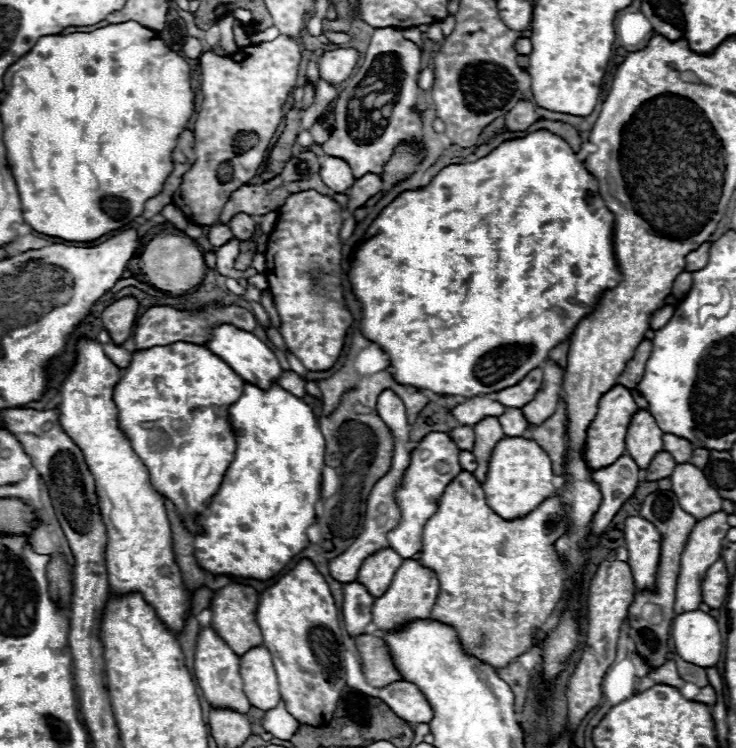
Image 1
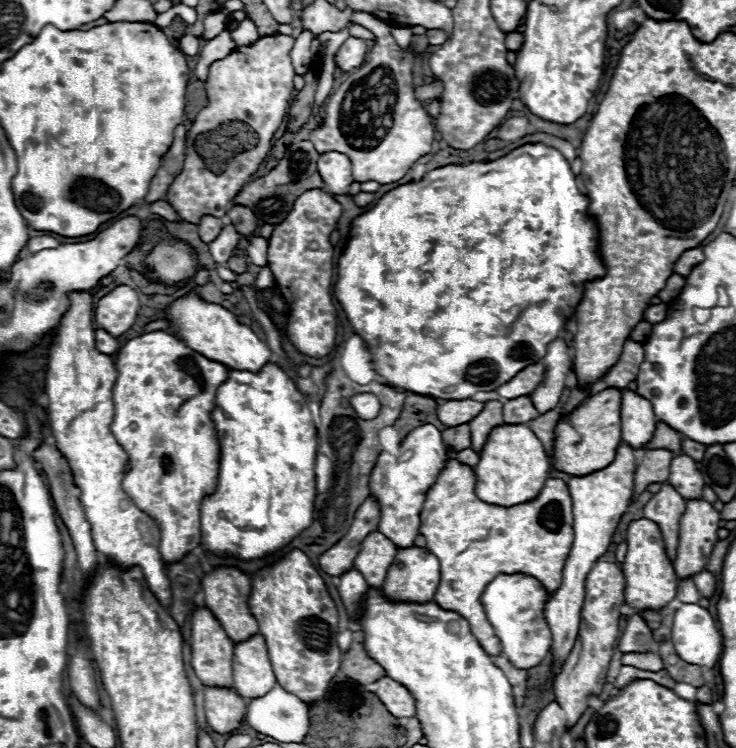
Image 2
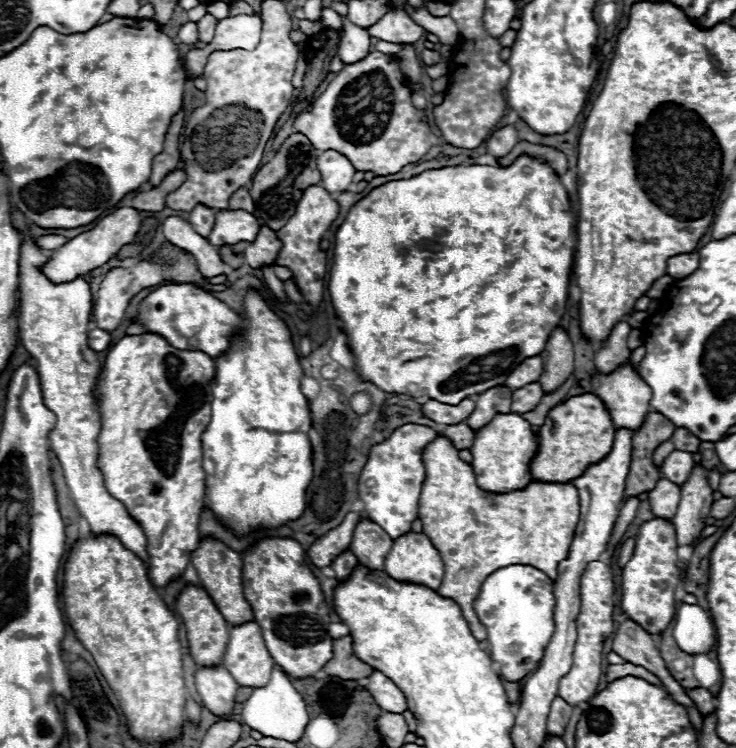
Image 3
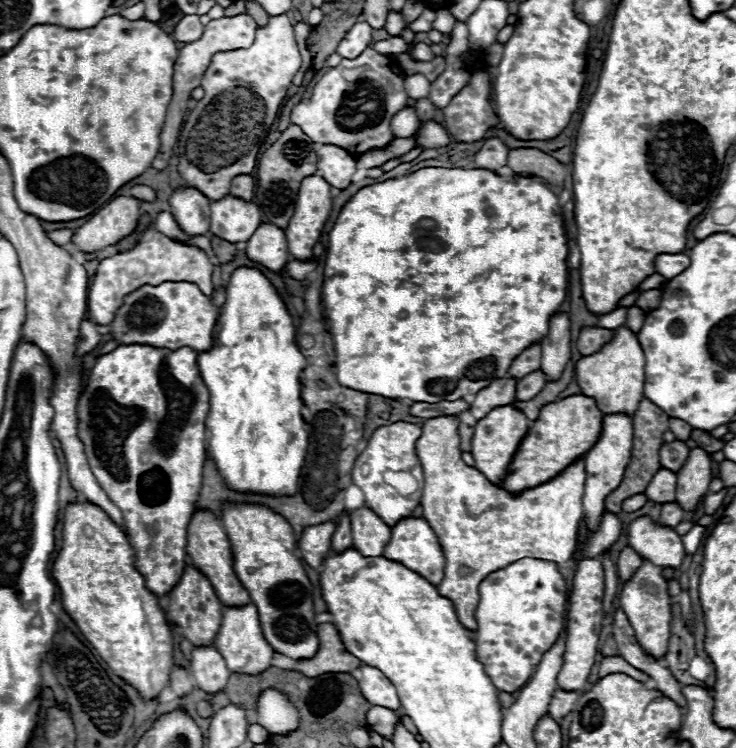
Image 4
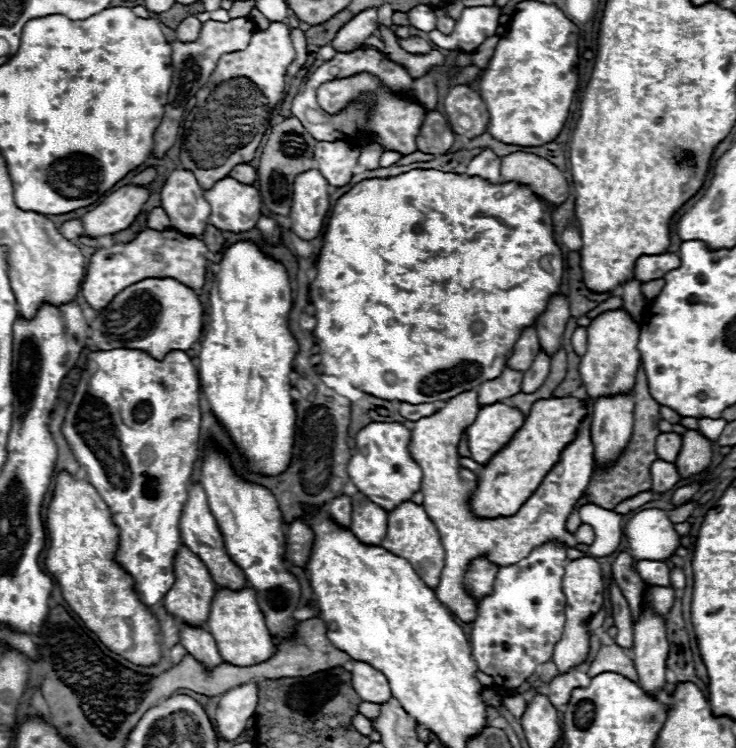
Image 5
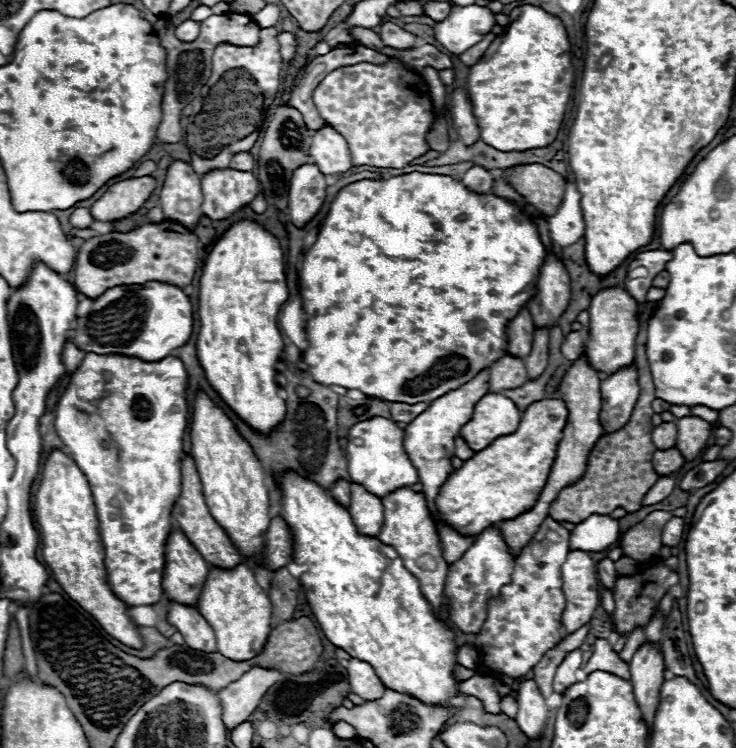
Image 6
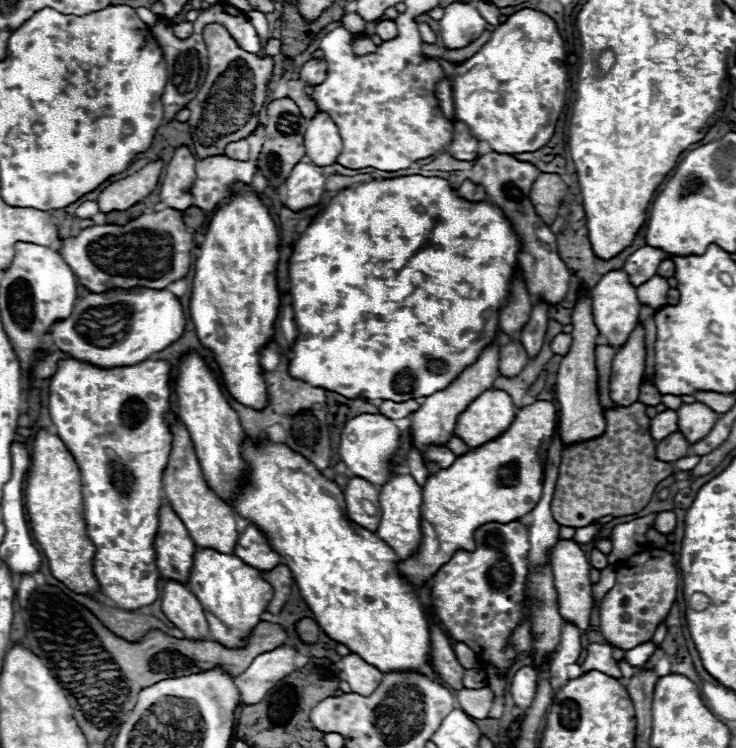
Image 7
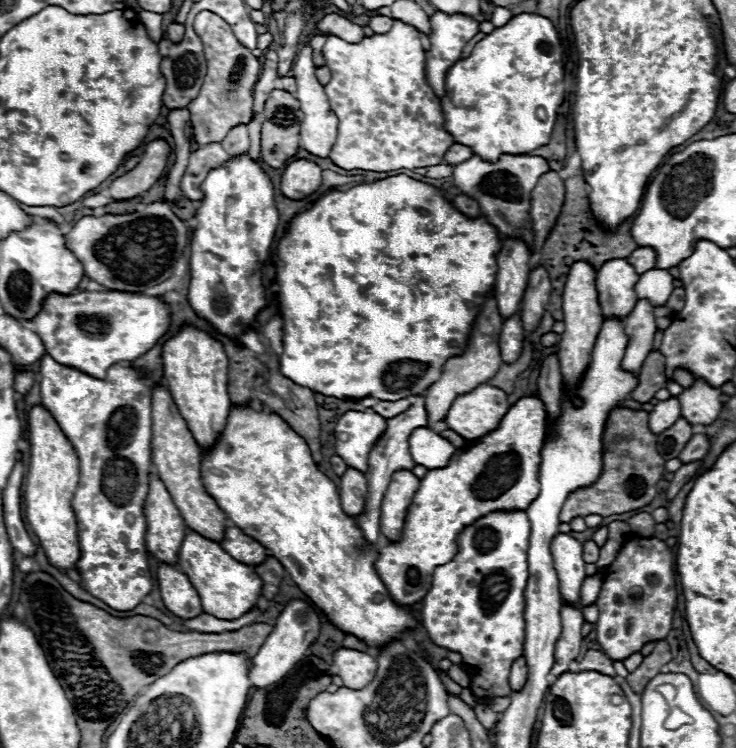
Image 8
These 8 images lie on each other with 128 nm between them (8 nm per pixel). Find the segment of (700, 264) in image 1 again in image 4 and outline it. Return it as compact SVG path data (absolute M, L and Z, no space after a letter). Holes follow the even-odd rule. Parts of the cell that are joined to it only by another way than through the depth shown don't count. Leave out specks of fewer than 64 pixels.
M664 254L656 258L656 272L662 274L666 280L678 276L690 266L690 258L686 254Z

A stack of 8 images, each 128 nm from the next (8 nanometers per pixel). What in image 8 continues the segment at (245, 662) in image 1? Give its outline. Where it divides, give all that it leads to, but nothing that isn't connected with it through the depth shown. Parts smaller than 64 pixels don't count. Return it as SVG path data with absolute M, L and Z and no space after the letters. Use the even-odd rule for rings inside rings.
M186 530L186 538L178 554L178 570L184 572L196 592L200 592L204 612L218 620L238 620L256 606L262 594L262 580L248 564L234 560L220 544L202 538L194 530Z

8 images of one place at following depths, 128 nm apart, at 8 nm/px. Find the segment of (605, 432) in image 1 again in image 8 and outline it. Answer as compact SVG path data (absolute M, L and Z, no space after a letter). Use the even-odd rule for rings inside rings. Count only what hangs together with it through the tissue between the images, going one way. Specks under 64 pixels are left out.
M522 398L518 400L508 414L502 418L500 426L492 430L490 434L478 438L466 452L462 452L448 462L446 468L434 468L428 470L428 474L420 480L420 488L408 508L406 524L402 540L396 544L388 544L380 548L380 558L376 560L378 576L384 580L390 596L398 604L414 604L424 598L424 594L430 588L432 574L436 566L448 564L458 554L458 534L476 522L478 518L490 514L490 512L510 512L510 510L526 510L532 500L540 492L538 482L538 470L542 460L542 446L546 438L546 406L538 398Z

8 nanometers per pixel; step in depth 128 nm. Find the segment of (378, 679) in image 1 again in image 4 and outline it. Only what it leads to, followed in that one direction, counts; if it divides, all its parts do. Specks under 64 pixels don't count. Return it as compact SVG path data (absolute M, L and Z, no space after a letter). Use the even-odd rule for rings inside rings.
M320 624L320 652L312 660L298 660L294 670L304 676L320 676L326 672L352 672L364 666L356 656L344 650L342 638L332 624Z

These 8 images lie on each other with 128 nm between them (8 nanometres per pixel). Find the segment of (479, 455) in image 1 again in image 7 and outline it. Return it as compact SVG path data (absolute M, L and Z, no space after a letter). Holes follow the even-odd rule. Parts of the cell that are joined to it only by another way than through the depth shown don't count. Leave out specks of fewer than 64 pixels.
M510 340L498 350L498 372L504 378L516 378L528 364L528 356L518 340Z

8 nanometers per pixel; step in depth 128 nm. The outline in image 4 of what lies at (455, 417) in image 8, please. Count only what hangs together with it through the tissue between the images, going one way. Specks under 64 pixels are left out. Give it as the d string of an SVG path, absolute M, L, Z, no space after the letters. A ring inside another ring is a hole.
M498 406L492 412L488 412L482 420L476 422L474 426L474 436L472 436L472 456L474 456L474 466L490 480L492 484L502 484L506 474L508 474L508 464L512 462L518 446L526 438L530 430L530 420L516 408L512 406Z

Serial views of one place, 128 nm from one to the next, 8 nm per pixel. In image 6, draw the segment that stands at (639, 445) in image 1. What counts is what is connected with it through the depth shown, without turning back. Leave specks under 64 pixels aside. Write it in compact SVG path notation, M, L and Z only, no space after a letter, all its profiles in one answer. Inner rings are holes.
M608 288L592 298L588 312L590 312L590 334L584 346L588 364L602 376L612 376L620 368L630 366L634 362L634 346L640 330L636 316L636 300L624 288Z

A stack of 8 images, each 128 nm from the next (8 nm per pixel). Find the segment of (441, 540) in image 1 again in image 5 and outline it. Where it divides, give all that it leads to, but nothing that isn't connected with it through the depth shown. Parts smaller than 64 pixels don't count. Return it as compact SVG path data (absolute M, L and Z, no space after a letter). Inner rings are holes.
M476 390L462 392L460 396L448 400L432 416L416 420L410 440L410 454L416 460L416 464L422 468L422 488L420 488L424 494L422 506L430 516L430 520L434 522L446 552L446 560L444 560L446 564L442 570L440 584L436 586L436 596L440 596L440 602L448 604L448 608L452 608L452 614L456 614L462 622L476 620L476 600L470 596L470 592L466 592L464 586L466 568L474 558L486 556L496 566L516 564L516 560L522 560L524 556L528 556L528 552L532 552L532 548L538 548L540 544L562 542L566 548L574 548L578 543L590 545L594 540L593 529L587 524L581 524L574 534L566 530L566 520L576 508L580 496L584 494L592 478L592 466L594 466L592 460L594 446L590 442L592 412L580 424L580 432L576 440L566 446L562 458L546 474L546 478L536 488L536 492L522 504L522 508L514 516L478 518L470 510L470 498L478 486L478 478L472 470L462 468L458 462L460 436L474 422L478 414L476 398L478 398Z

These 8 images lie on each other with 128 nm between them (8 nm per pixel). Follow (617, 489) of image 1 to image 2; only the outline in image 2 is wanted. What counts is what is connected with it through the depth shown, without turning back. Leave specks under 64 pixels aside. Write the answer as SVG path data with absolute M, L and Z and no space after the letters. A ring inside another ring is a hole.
M620 444L616 458L602 470L596 470L586 476L574 476L568 482L570 496L574 502L574 542L564 564L562 584L556 590L554 598L546 604L544 616L552 630L552 652L558 662L566 660L580 628L580 610L584 604L584 580L592 570L592 564L608 550L612 542L612 534L620 516L626 512L632 496L634 496L634 474L636 474L636 456L628 444Z

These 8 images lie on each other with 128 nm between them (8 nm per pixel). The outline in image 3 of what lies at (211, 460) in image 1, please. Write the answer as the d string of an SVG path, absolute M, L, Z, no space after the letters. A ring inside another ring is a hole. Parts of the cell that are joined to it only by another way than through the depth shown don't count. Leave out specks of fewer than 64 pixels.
M140 334L140 336L126 336L122 338L106 356L104 360L104 368L102 368L102 376L100 382L96 386L96 394L98 394L98 404L102 410L102 432L98 436L98 444L100 444L100 460L98 466L104 472L104 480L106 480L106 488L108 492L118 498L120 502L124 502L126 510L130 512L130 516L140 522L140 526L146 532L148 538L148 556L150 556L150 566L148 566L148 576L152 580L154 586L166 586L172 578L180 576L186 566L190 564L190 554L198 548L200 542L200 532L198 532L198 524L200 524L200 514L204 508L204 468L202 468L202 432L208 426L210 420L210 402L212 402L212 388L210 388L210 380L216 376L216 364L210 356L206 356L204 352L198 350L178 350L174 346L170 346L162 336L158 334Z

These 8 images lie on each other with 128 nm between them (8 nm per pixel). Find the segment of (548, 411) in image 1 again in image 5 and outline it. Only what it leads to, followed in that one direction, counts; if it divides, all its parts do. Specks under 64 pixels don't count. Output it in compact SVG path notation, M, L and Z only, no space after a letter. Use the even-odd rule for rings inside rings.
M556 294L548 302L546 312L534 324L536 332L540 336L540 346L550 358L562 346L562 336L564 336L564 328L566 328L568 320L570 320L570 304L562 294Z

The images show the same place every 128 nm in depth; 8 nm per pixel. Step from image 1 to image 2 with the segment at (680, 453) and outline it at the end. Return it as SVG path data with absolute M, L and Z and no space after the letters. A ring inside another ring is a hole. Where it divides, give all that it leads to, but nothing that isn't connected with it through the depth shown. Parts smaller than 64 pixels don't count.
M664 422L656 424L656 436L648 442L646 448L666 448L674 454L680 454L682 450L682 434L668 428Z

